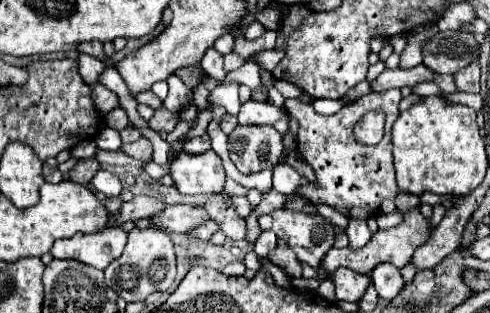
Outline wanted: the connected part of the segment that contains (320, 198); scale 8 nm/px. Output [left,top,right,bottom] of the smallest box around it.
[284,90,402,218]

